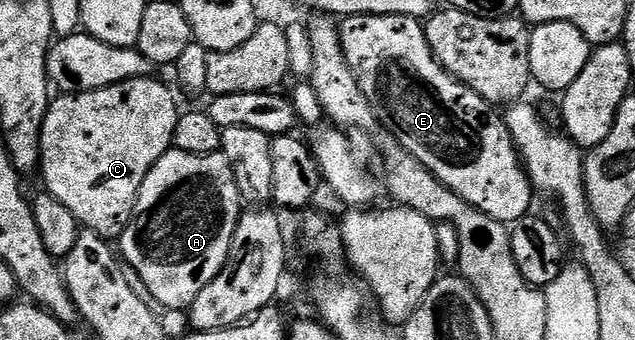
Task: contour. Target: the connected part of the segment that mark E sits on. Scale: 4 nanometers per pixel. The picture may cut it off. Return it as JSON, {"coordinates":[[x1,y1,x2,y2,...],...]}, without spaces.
{"coordinates":[[405,16,342,19,339,40,343,45,343,55,349,68,353,68,353,76,357,76,361,92,365,92,365,100,369,100,382,129,393,135,400,146,404,146,430,174,435,175,437,181,461,196,461,200,504,224,514,224,518,218,528,217,533,187,507,131,504,115,500,111,498,114,492,103,477,96,477,92,459,82,435,59,423,28,420,19]]}

